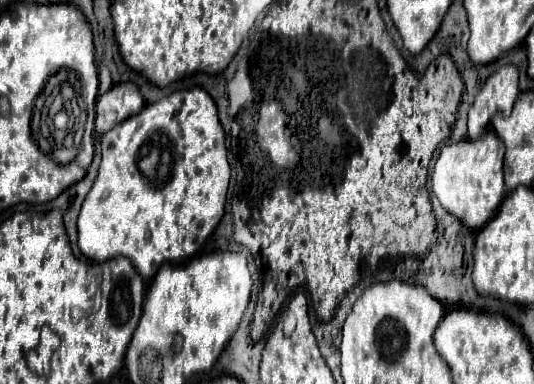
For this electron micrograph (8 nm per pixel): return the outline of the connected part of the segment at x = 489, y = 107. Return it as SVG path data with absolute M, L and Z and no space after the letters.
M514 65L500 67L480 93L476 95L468 113L468 137L476 139L490 129L490 121L496 111L510 115L510 109L518 97L518 69Z

